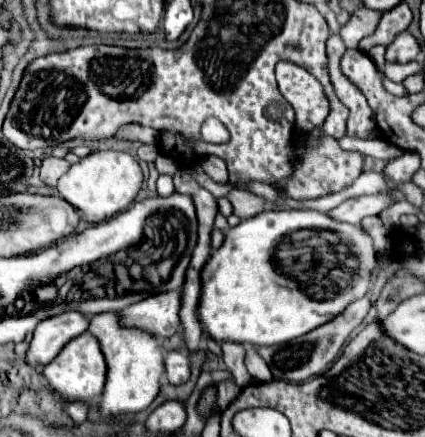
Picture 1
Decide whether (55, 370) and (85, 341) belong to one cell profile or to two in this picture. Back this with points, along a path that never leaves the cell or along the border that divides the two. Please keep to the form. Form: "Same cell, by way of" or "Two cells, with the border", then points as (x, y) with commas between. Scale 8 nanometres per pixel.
Same cell, by way of (57, 370)

